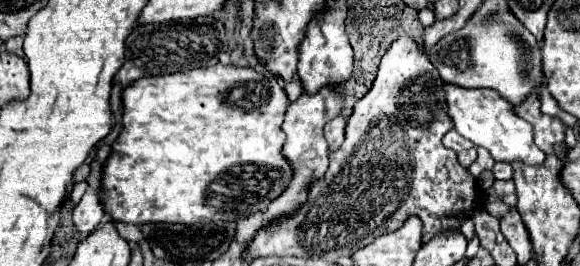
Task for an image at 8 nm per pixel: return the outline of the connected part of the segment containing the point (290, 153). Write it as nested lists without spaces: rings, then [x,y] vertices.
[[[327,85],[323,89],[319,89],[317,93],[309,95],[303,93],[297,101],[293,101],[287,107],[285,113],[285,123],[283,123],[283,131],[287,135],[283,153],[289,159],[289,163],[293,165],[293,185],[289,185],[289,189],[285,189],[285,193],[281,193],[281,197],[277,201],[273,201],[273,205],[269,205],[269,209],[265,211],[265,223],[281,217],[281,215],[289,215],[293,213],[307,197],[307,187],[313,181],[313,177],[321,177],[327,169],[327,141],[323,135],[323,127],[327,121],[335,119],[337,115],[341,115],[341,109],[345,105],[345,95],[341,93],[339,87],[333,89],[333,85]]]

